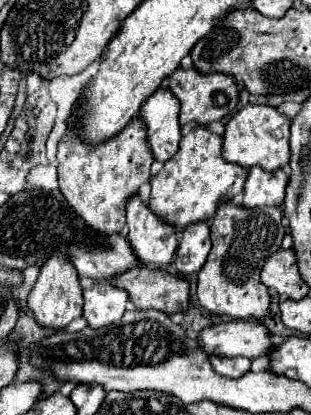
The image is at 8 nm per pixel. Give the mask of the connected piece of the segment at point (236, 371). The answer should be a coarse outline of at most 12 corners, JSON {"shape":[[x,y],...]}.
{"shape":[[209,357],[217,375],[243,377],[251,369],[247,357]]}

